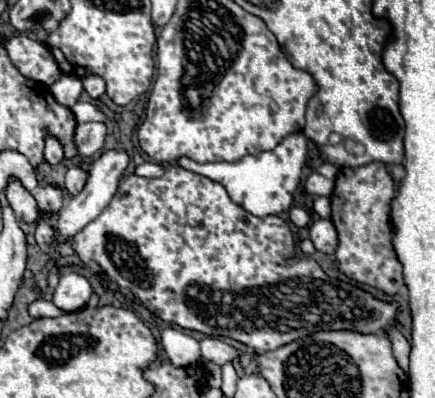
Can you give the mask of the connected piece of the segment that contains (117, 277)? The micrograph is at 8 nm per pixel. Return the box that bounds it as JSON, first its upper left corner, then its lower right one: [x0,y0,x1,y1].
[70,161,396,353]

